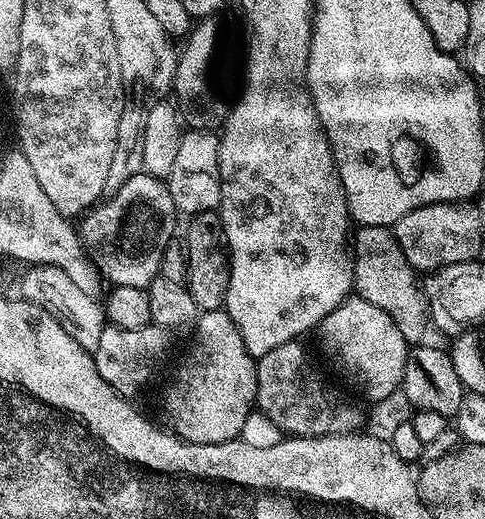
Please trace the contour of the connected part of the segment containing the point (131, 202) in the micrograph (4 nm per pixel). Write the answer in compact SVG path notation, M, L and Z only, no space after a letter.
M140 174L129 178L129 182L125 182L125 186L121 186L115 196L108 196L98 206L92 207L82 217L83 225L80 223L77 231L87 249L87 255L103 273L104 281L115 286L146 288L159 275L161 254L165 254L165 246L169 246L176 235L175 216L177 217L177 209L166 183L158 176Z

